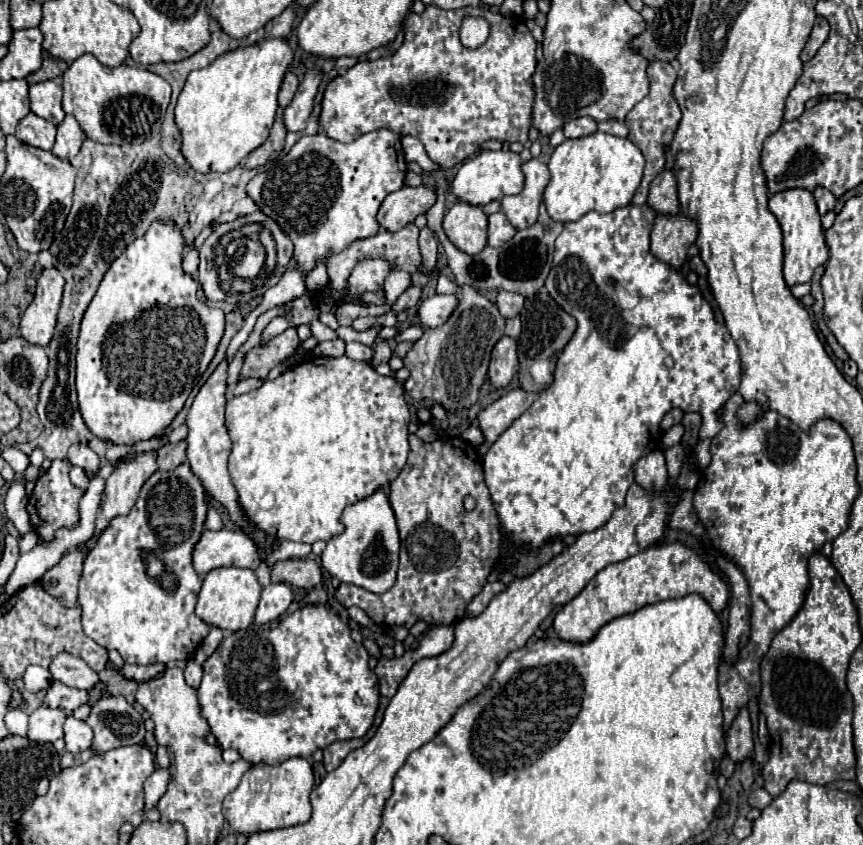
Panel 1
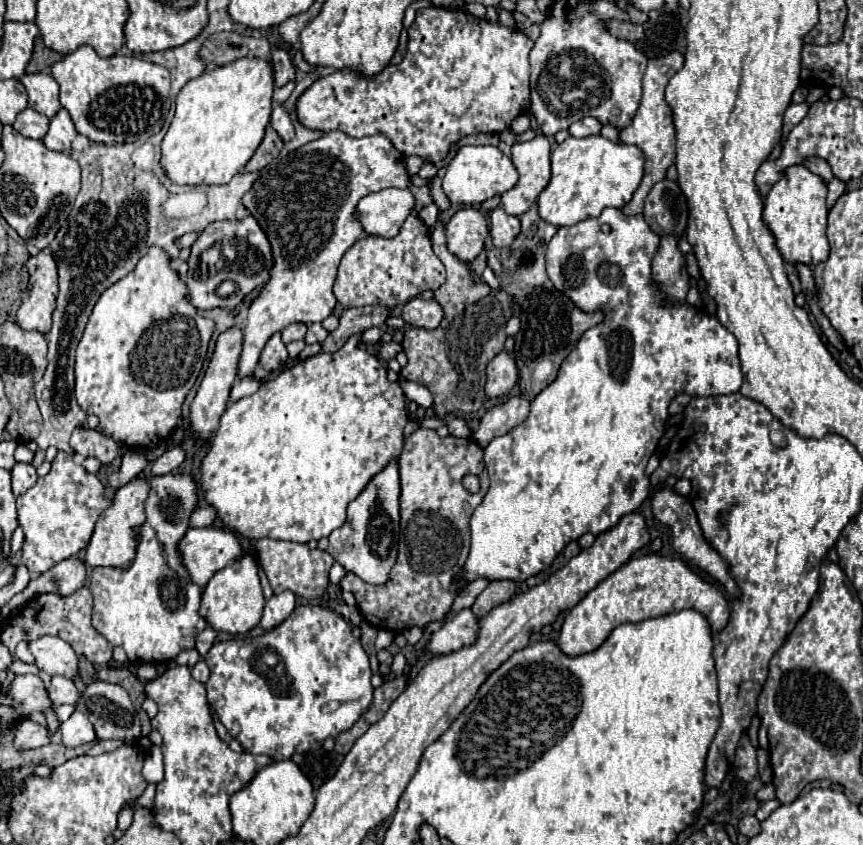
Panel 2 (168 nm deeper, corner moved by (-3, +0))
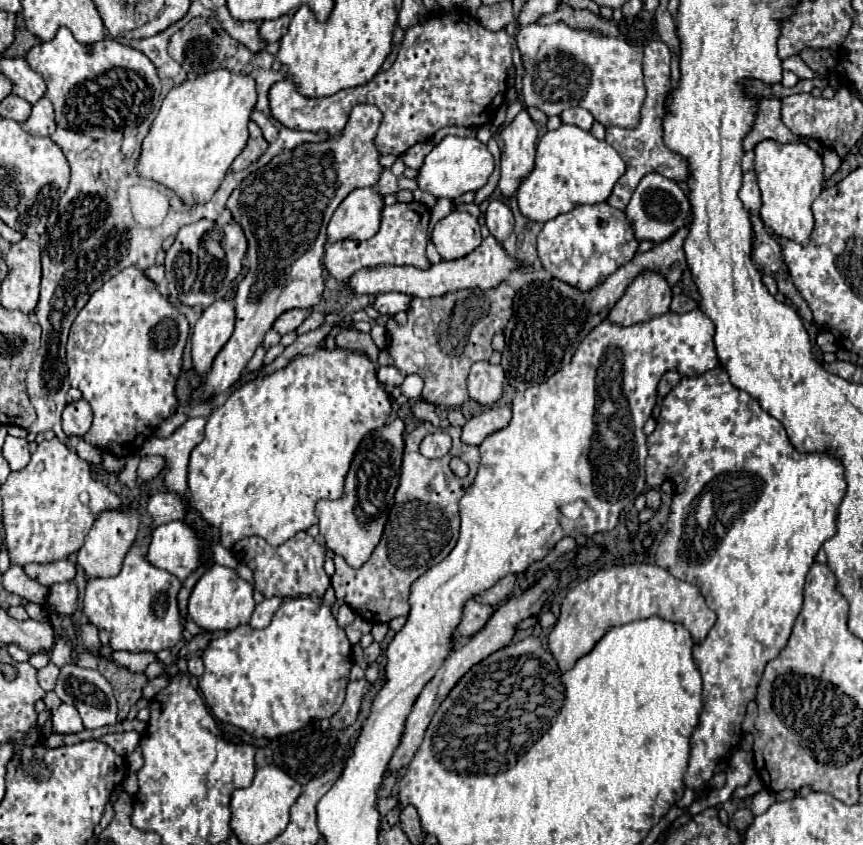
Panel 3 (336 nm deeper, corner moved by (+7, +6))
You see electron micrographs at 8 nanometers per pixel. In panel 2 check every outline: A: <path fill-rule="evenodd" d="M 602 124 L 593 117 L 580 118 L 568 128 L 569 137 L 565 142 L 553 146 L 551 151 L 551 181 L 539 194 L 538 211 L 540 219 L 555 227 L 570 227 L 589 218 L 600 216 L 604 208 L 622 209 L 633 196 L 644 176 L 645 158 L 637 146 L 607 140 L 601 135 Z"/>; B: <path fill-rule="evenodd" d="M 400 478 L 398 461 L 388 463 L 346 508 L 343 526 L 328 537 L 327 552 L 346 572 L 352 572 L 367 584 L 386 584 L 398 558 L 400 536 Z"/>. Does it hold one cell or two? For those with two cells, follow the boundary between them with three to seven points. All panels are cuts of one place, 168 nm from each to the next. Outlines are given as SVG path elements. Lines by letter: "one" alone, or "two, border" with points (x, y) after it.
A: two, border (599, 133), (584, 137), (569, 135)
B: one

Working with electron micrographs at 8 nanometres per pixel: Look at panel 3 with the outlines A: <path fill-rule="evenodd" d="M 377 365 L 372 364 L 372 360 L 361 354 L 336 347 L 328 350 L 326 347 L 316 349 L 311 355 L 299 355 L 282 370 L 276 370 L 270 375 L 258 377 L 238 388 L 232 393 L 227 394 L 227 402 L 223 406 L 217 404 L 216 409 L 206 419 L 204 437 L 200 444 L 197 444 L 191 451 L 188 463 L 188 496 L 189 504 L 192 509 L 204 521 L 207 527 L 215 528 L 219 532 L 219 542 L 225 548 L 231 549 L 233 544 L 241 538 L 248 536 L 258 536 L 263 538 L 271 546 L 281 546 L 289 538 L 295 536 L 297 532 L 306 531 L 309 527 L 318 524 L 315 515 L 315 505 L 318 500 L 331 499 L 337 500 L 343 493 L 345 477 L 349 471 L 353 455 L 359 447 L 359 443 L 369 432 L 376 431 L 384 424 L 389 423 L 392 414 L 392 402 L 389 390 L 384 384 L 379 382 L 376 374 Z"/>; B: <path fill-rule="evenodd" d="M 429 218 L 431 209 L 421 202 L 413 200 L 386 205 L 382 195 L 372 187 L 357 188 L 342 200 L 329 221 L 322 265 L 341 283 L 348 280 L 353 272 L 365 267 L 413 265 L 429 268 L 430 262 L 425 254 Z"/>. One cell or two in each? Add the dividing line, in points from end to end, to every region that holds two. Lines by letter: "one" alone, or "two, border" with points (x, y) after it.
A: one
B: two, border (385, 204), (380, 212), (379, 227), (373, 235), (364, 240), (347, 238), (326, 245)

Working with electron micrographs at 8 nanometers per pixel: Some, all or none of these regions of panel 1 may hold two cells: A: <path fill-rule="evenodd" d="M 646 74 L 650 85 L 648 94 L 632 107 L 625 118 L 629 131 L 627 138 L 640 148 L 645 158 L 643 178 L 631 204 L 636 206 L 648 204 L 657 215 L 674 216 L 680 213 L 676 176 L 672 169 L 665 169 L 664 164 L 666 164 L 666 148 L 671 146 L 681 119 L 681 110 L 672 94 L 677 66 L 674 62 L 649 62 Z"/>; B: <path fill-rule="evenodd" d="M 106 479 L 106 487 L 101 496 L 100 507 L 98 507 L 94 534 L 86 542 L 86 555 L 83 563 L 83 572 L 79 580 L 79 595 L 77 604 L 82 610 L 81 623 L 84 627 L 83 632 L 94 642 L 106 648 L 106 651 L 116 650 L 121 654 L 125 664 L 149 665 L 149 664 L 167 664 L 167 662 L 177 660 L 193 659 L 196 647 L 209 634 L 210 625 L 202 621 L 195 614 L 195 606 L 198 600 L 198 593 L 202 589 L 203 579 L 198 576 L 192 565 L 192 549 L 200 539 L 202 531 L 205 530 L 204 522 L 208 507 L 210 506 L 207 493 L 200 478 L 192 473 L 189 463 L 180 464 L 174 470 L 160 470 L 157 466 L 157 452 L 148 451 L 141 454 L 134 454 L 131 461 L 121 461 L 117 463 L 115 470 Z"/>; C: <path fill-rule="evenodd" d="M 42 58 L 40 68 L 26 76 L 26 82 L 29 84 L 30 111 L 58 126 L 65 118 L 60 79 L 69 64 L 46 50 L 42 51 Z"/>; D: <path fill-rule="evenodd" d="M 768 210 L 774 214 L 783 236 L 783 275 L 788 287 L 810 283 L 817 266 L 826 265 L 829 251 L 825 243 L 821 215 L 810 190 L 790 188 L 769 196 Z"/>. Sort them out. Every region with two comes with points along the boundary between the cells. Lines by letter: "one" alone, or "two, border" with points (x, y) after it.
A: two, border (665, 169), (649, 184), (647, 203)
B: two, border (158, 469), (141, 486), (128, 513), (116, 516), (93, 547), (86, 551)
C: two, border (59, 80), (44, 79), (29, 85)
D: one

